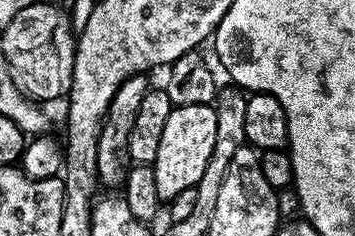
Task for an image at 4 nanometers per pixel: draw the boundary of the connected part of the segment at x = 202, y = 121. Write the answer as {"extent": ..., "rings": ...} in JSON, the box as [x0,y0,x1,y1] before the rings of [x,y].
{"extent":[153,106,216,202],"rings":[[[174,106],[168,115],[164,135],[160,135],[160,151],[156,151],[153,164],[159,202],[174,201],[181,193],[189,194],[194,186],[200,183],[200,175],[204,175],[204,167],[208,167],[208,159],[212,159],[212,147],[216,147],[214,106]]]}

